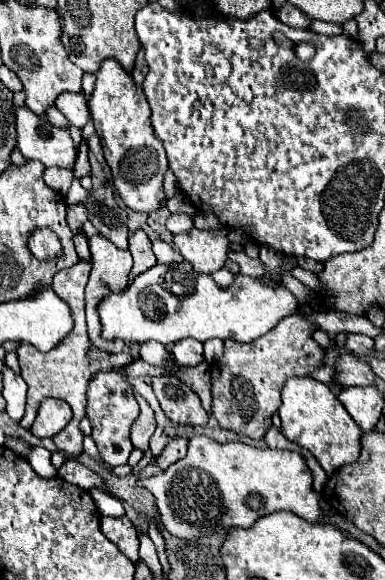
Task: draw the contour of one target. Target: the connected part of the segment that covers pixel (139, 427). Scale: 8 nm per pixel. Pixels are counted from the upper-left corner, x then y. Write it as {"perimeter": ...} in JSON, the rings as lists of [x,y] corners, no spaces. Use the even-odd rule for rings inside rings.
{"perimeter":[[[136,395],[136,401],[140,405],[140,415],[132,425],[132,443],[134,443],[136,449],[146,451],[148,449],[148,441],[150,441],[154,429],[156,429],[156,419],[154,419],[154,411],[144,401],[144,397]]]}

